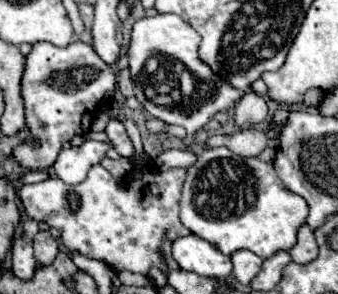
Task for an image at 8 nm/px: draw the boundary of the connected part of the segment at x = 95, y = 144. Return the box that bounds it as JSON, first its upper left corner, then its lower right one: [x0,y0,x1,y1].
[55,140,113,184]

